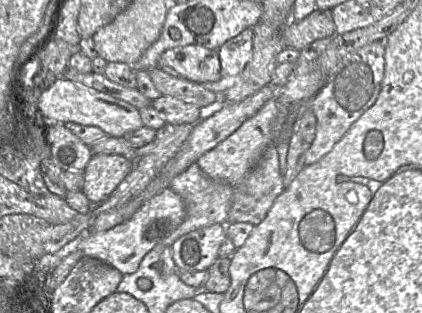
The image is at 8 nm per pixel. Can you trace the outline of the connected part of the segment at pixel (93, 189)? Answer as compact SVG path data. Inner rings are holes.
M93 154L83 170L82 192L91 203L101 203L117 188L131 169L127 155Z

